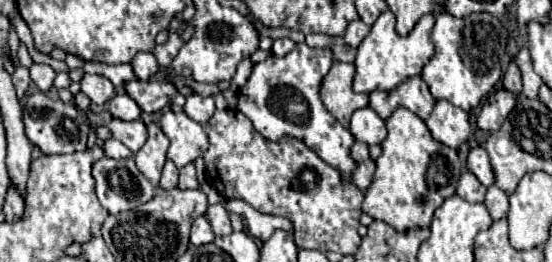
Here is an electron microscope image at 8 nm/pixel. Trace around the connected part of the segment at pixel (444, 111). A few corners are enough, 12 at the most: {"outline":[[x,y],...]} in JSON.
{"outline":[[437,101],[425,123],[433,139],[457,149],[471,135],[467,113]]}

